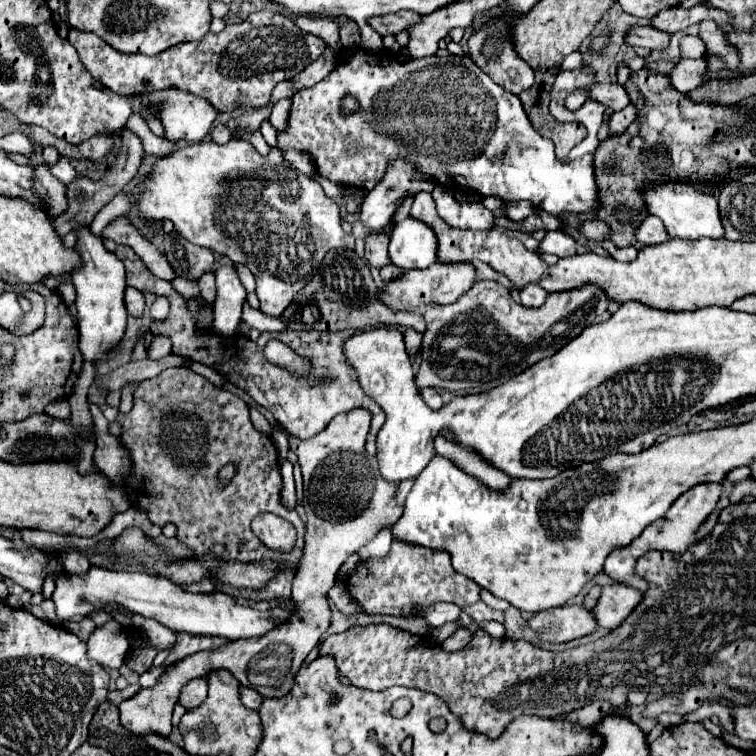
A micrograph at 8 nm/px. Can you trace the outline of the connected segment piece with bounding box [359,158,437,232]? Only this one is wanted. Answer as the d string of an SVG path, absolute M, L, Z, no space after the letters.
M397 158L397 160L391 160L389 166L387 166L387 172L385 176L381 178L381 182L365 194L363 198L363 204L361 204L361 222L367 226L367 230L371 232L381 232L383 226L387 226L387 222L393 218L395 210L397 210L397 202L401 202L403 198L407 196L415 196L417 192L433 192L435 188L435 180L429 178L427 174L419 172L419 168L415 164L411 164L409 160L403 160L403 158Z

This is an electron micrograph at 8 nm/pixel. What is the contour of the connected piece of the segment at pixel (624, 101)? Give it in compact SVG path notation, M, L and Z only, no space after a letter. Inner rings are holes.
M591 84L589 96L593 100L601 102L603 106L611 108L613 112L619 112L629 104L629 96L627 96L625 88L619 84Z

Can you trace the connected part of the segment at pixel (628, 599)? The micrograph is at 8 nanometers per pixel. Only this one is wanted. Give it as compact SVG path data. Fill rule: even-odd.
M623 584L605 586L593 614L599 626L607 630L615 630L641 600L643 600L643 592L635 588L627 588Z

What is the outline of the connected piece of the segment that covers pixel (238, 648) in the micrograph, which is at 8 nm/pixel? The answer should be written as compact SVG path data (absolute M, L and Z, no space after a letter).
M357 408L335 416L329 426L313 438L295 440L289 436L289 446L299 456L299 466L303 472L303 506L307 512L305 552L299 562L299 572L293 580L293 600L295 604L303 604L303 608L307 608L307 620L291 620L291 624L279 624L279 628L275 628L275 632L267 632L267 636L233 640L217 650L197 652L183 658L181 662L171 664L153 688L143 688L139 694L119 704L119 720L123 728L135 736L159 734L169 738L171 714L183 682L205 676L219 668L229 670L243 686L253 688L265 698L281 698L291 692L303 660L319 644L319 638L329 628L331 610L325 596L337 580L339 566L351 554L359 552L359 548L371 542L383 528L391 528L403 514L403 506L395 500L397 484L387 482L379 472L375 456L365 454L369 422L371 414L363 408Z

